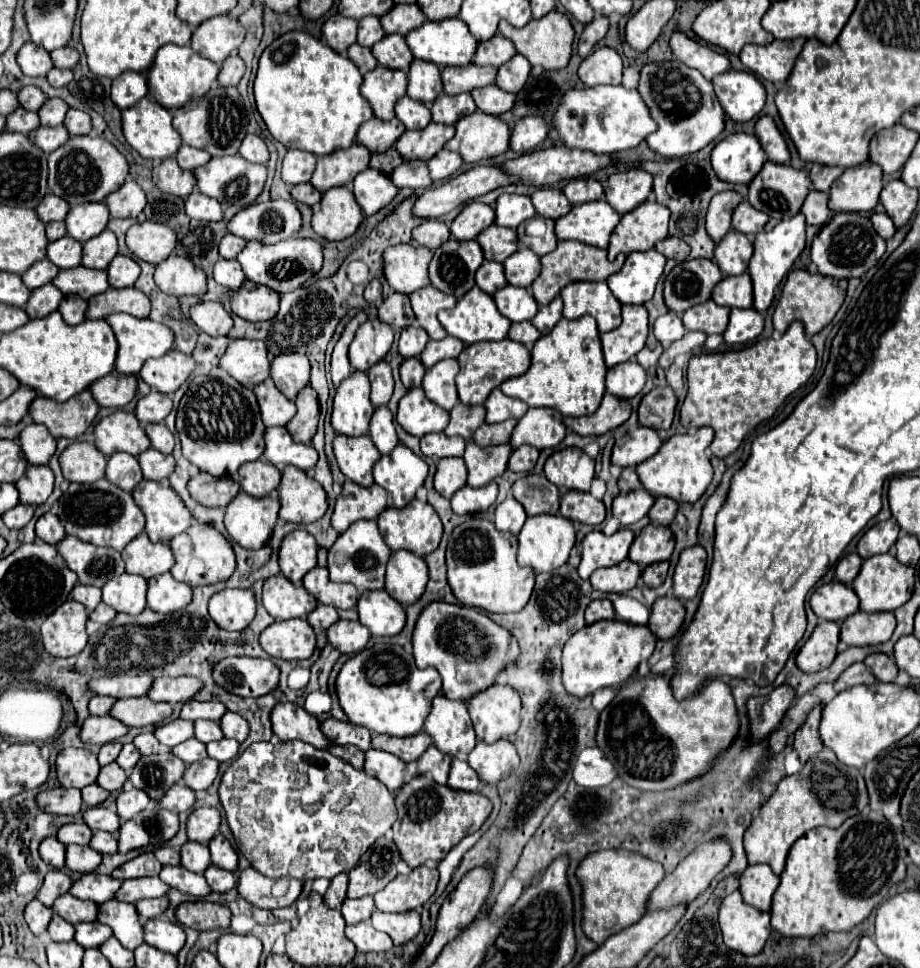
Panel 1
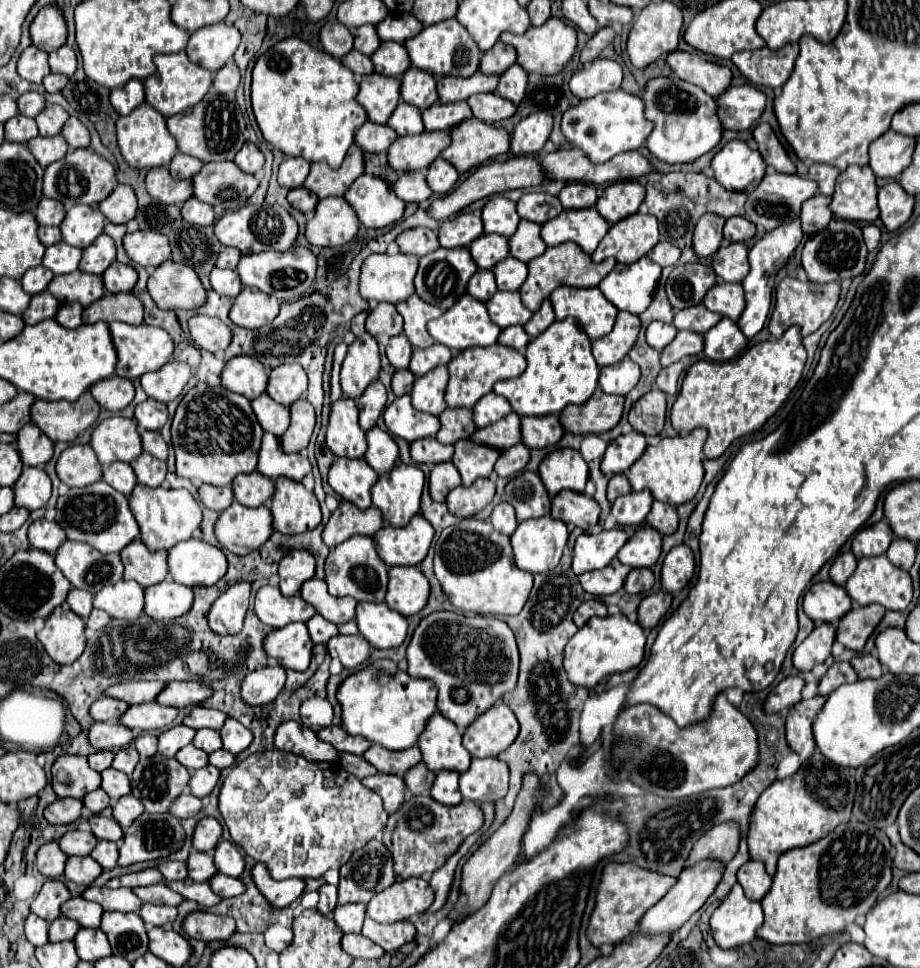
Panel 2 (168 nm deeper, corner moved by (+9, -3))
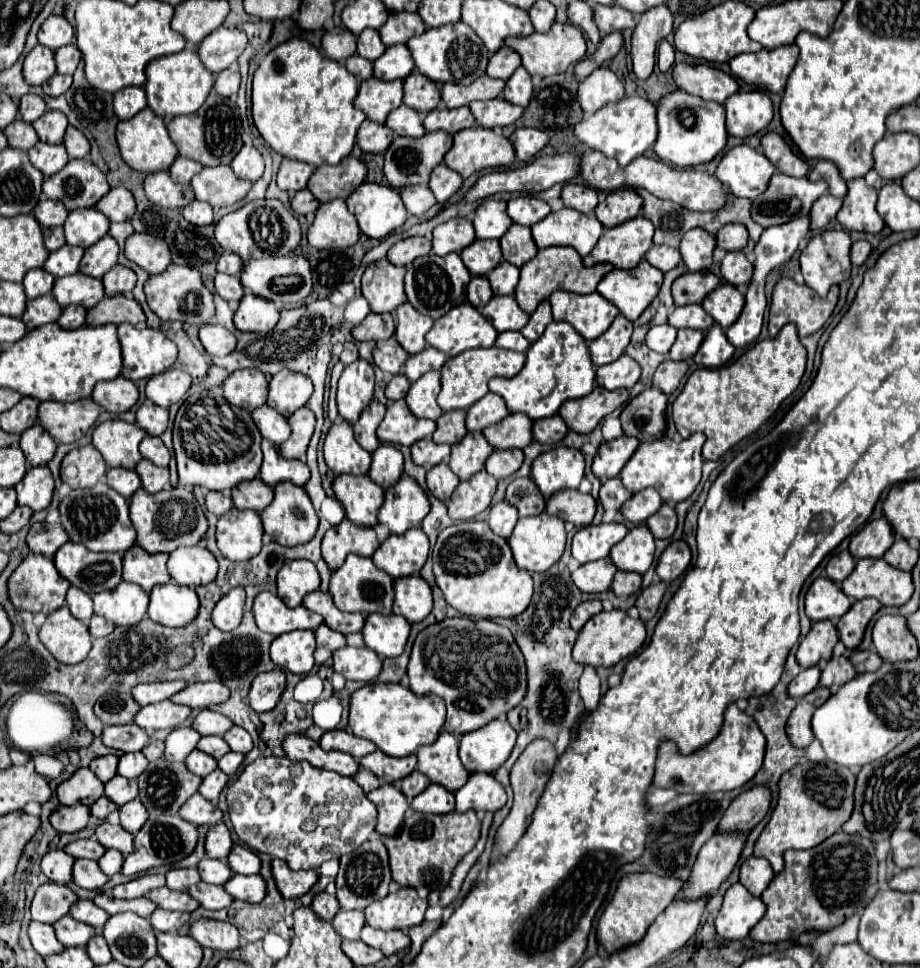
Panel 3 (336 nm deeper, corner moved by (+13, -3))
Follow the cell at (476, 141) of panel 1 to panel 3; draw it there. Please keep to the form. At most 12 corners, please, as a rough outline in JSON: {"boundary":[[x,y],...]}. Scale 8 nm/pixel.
{"boundary":[[479,125],[457,131],[445,165],[463,179],[511,165],[511,141]]}

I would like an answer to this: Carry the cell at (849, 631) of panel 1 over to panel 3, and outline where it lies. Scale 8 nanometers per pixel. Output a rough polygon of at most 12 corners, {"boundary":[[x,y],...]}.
{"boundary":[[877,599],[855,601],[839,617],[839,639],[859,647],[867,623],[879,609]]}

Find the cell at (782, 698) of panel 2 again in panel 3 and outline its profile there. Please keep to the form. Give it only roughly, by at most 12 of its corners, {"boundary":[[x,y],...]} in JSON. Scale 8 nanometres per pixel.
{"boundary":[[819,667],[803,669],[789,683],[789,697],[801,699],[819,683]]}

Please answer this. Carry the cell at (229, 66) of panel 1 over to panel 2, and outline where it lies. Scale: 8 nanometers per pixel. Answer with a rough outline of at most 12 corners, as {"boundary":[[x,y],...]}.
{"boundary":[[233,59],[213,77],[213,89],[221,93],[237,91],[241,81]]}

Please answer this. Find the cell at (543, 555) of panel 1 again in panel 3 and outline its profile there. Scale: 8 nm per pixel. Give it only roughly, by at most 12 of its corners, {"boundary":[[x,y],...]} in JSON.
{"boundary":[[519,519],[509,537],[519,569],[547,571],[565,549],[563,521]]}

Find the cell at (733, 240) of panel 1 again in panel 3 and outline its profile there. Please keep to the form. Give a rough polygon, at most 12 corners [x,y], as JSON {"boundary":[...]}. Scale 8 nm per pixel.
{"boundary":[[727,251],[721,275],[735,287],[751,281],[753,265],[743,251]]}

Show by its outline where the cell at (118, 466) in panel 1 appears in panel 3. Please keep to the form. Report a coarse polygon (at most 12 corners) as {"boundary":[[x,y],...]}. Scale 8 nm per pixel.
{"boundary":[[107,469],[107,485],[129,499],[139,487],[131,469]]}

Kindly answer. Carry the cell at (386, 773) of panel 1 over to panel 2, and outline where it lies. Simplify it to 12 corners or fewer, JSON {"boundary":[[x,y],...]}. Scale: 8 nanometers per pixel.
{"boundary":[[377,773],[363,785],[381,795],[385,811],[405,803],[405,781],[399,775]]}

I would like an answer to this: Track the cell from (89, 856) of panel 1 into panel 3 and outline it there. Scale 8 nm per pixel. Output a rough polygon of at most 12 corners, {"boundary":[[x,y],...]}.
{"boundary":[[95,861],[73,863],[73,883],[83,889],[101,889],[107,875]]}

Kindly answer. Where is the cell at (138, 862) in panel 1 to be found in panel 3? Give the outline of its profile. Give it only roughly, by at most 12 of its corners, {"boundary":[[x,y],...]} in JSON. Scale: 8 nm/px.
{"boundary":[[141,875],[113,887],[113,897],[133,899],[163,887],[163,875]]}

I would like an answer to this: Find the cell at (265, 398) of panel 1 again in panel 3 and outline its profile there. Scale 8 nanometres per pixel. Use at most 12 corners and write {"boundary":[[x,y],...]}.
{"boundary":[[269,405],[253,409],[257,429],[273,445],[291,433],[287,419]]}

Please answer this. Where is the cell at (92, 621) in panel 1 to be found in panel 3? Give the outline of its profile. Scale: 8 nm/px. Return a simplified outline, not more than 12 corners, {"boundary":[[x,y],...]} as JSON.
{"boundary":[[99,615],[91,617],[89,633],[105,637],[113,631],[113,623]]}

